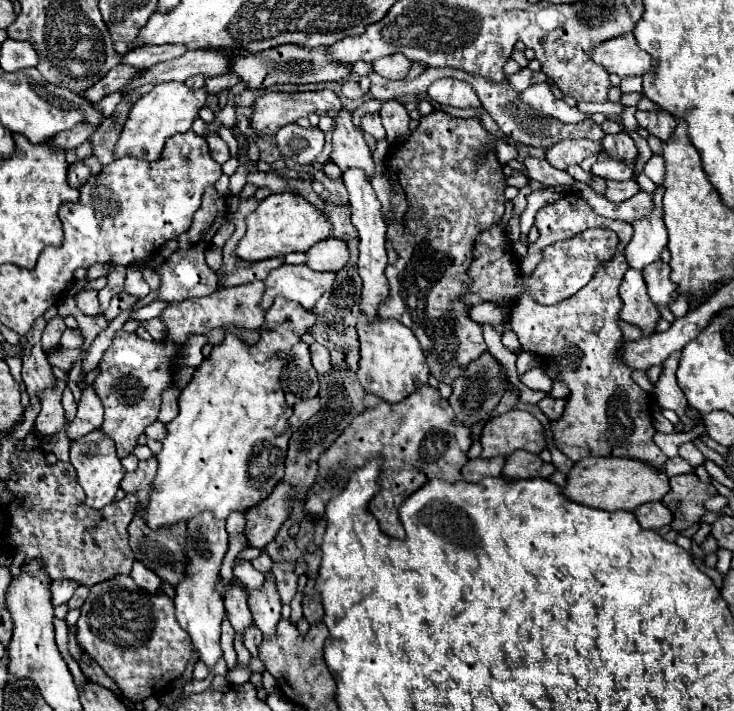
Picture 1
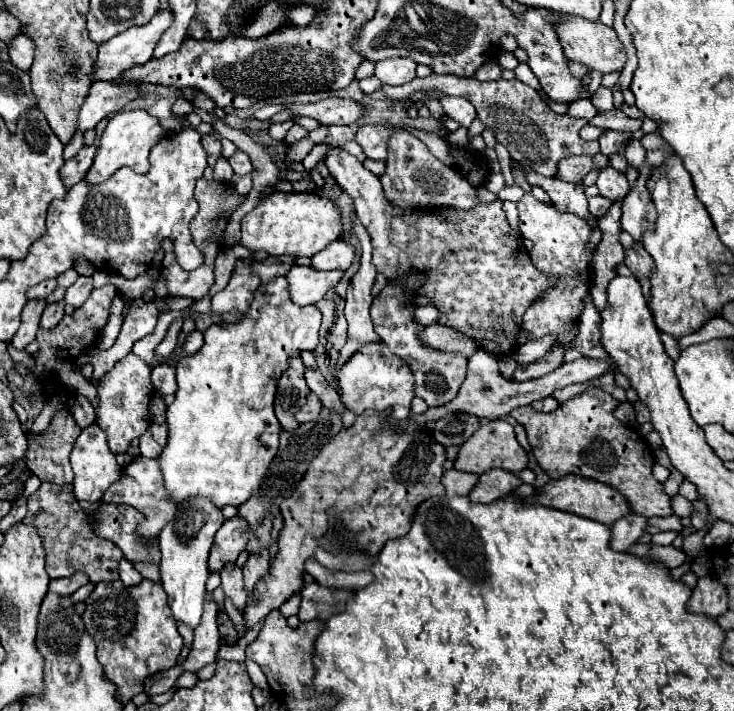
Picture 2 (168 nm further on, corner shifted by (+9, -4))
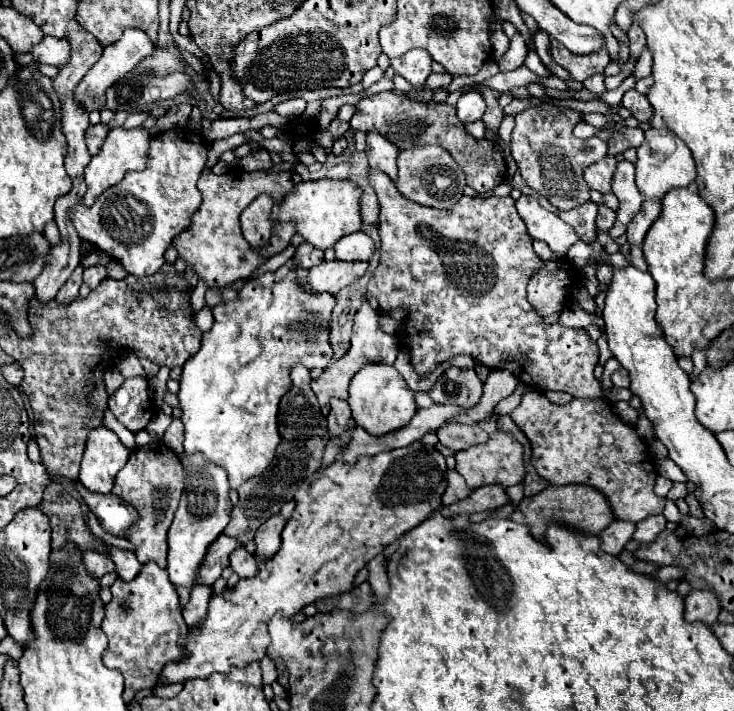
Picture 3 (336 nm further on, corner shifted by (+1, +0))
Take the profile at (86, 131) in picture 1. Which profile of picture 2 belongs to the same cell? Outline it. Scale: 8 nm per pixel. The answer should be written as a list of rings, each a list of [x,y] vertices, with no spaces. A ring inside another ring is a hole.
[[[97,80],[91,86],[91,92],[87,100],[83,102],[83,108],[79,110],[77,130],[87,132],[93,130],[103,118],[107,118],[113,112],[119,112],[129,100],[137,98],[137,86],[135,84],[113,84],[113,82],[101,82]]]

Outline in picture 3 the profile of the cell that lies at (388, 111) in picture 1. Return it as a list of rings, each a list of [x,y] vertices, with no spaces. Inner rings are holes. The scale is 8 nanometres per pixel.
[[[423,146],[423,148],[401,150],[397,164],[399,164],[399,178],[397,178],[395,184],[407,200],[413,200],[413,202],[423,204],[423,206],[449,210],[463,196],[465,174],[459,168],[459,164],[451,158],[451,154],[443,148],[439,148],[439,146]],[[439,166],[445,166],[445,168],[439,168]]]

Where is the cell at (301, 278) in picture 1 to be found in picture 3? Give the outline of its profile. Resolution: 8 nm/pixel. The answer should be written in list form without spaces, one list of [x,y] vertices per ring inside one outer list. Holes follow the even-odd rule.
[[[321,262],[309,270],[309,286],[313,292],[337,294],[341,288],[365,276],[367,268],[367,262]]]

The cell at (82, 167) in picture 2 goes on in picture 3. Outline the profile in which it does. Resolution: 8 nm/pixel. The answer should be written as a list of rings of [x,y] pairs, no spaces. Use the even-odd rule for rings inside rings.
[[[95,124],[95,126],[89,126],[87,128],[87,148],[89,148],[91,156],[95,152],[99,152],[99,148],[101,148],[107,132],[109,132],[109,126],[107,124]]]

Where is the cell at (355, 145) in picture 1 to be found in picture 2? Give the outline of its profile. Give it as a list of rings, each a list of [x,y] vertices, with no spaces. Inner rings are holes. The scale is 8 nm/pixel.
[[[331,148],[325,156],[325,166],[329,168],[329,174],[335,178],[335,182],[355,200],[357,218],[367,228],[373,244],[373,264],[379,272],[387,276],[387,280],[395,280],[401,274],[409,272],[411,268],[423,270],[429,274],[427,284],[419,290],[421,296],[427,296],[433,300],[433,304],[439,308],[441,318],[439,324],[447,324],[451,328],[457,328],[465,332],[467,336],[475,338],[483,348],[489,352],[495,352],[495,356],[513,354],[517,350],[517,336],[521,328],[521,316],[525,310],[535,304],[535,300],[543,298],[543,294],[551,288],[555,288],[559,276],[539,272],[517,238],[517,234],[509,228],[505,212],[501,208],[501,200],[495,200],[491,204],[477,204],[473,210],[457,210],[453,218],[439,220],[435,212],[427,210],[403,210],[395,208],[387,202],[383,196],[383,188],[379,182],[379,176],[363,168],[363,164],[343,148]]]

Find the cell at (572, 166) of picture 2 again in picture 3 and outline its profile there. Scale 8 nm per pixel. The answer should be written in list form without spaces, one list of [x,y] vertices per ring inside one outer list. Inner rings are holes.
[[[605,156],[585,170],[585,182],[591,186],[591,190],[597,190],[601,194],[611,192],[611,176],[615,172],[615,164],[617,160],[613,156]]]

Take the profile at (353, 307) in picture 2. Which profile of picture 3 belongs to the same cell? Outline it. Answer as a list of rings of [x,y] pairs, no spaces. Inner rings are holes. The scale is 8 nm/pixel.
[[[365,300],[363,306],[361,306],[361,310],[355,314],[355,324],[353,324],[353,334],[351,334],[351,348],[347,350],[347,354],[345,354],[343,358],[339,358],[337,362],[329,364],[329,366],[323,370],[323,374],[321,374],[317,380],[311,382],[311,388],[313,388],[313,392],[315,392],[317,400],[319,400],[319,406],[321,406],[323,416],[329,414],[329,408],[331,408],[329,400],[331,400],[331,398],[347,400],[349,382],[351,382],[351,378],[353,378],[365,364],[369,364],[369,362],[393,364],[393,362],[395,362],[397,352],[399,352],[399,348],[397,348],[397,338],[391,336],[391,334],[381,332],[379,326],[377,326],[377,320],[379,320],[377,312],[375,312],[375,310],[369,306],[369,302]]]

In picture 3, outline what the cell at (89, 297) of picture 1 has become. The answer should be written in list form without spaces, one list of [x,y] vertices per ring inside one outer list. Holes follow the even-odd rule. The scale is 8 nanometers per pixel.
[[[91,266],[91,268],[85,268],[85,274],[83,274],[83,282],[89,284],[91,288],[99,286],[101,280],[107,278],[107,272],[105,272],[105,266]]]

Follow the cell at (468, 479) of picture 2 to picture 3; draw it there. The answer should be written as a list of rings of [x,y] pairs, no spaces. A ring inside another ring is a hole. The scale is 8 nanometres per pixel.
[[[457,470],[449,472],[449,474],[447,474],[447,480],[449,480],[449,484],[447,484],[447,490],[445,490],[445,494],[443,494],[443,506],[449,506],[449,504],[459,502],[459,500],[463,500],[463,498],[469,496],[471,490],[467,488],[463,476],[461,476]]]

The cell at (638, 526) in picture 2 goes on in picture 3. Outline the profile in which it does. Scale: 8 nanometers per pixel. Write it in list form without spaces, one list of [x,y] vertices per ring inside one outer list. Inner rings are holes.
[[[613,520],[613,524],[607,526],[607,528],[599,534],[603,552],[617,556],[617,554],[623,550],[623,546],[631,540],[633,532],[635,532],[635,524]]]

